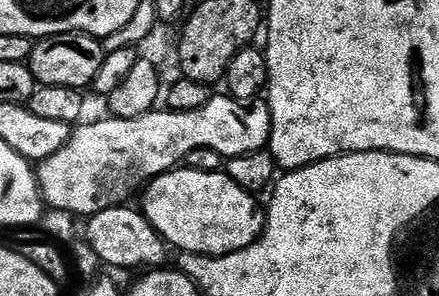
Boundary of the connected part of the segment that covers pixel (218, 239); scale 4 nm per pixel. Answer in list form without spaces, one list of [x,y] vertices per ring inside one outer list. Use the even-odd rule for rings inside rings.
[[[173,169],[143,188],[142,210],[148,224],[164,238],[164,242],[177,247],[177,252],[189,255],[229,255],[238,249],[246,249],[264,231],[265,212],[256,204],[257,196],[242,189],[226,173],[202,173],[187,169]]]

